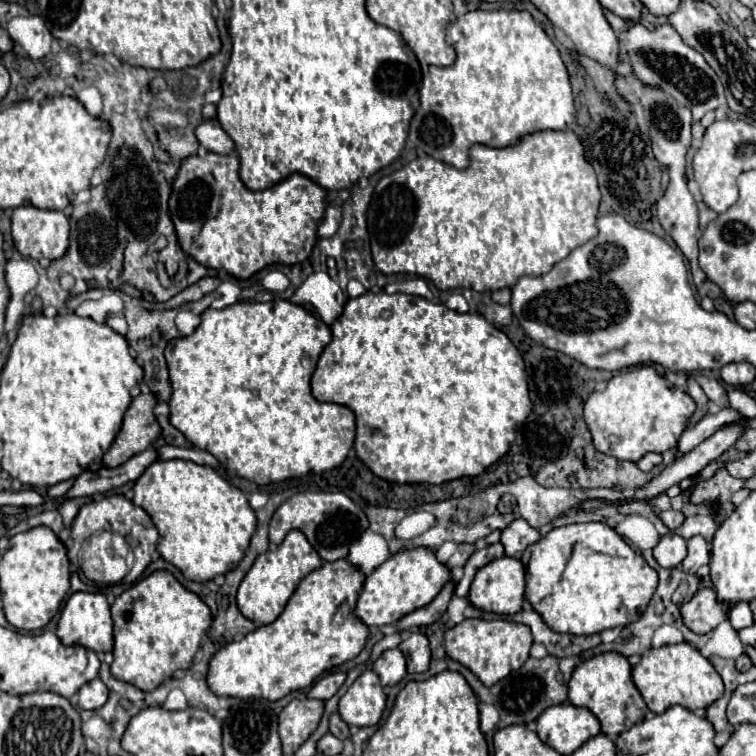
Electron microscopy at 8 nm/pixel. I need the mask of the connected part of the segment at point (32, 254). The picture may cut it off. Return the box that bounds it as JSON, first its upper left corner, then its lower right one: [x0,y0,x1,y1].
[12,205,70,259]

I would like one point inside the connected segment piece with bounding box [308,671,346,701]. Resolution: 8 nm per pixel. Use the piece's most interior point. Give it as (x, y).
(324, 688)

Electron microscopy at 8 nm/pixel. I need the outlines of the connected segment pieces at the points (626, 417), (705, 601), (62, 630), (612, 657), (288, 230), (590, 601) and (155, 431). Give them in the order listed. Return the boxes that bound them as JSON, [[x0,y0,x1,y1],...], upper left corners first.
[[584,365,696,461],[682,589,730,633],[58,591,114,653],[568,651,648,737],[170,153,326,279],[522,521,658,635],[102,393,160,467]]

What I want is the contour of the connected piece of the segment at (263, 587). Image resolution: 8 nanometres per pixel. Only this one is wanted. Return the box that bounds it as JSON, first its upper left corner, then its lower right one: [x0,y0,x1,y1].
[238,529,322,625]

